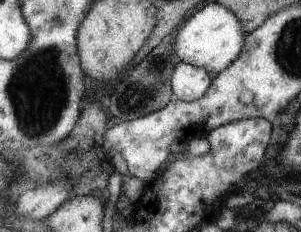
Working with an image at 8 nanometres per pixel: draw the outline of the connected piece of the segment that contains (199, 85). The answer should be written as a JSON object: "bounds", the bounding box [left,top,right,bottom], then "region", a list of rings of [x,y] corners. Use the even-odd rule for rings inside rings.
{"bounds":[170,61,212,102],"region":[[[175,61],[175,68],[170,78],[171,90],[175,99],[193,102],[207,93],[212,78],[202,68]]]}

